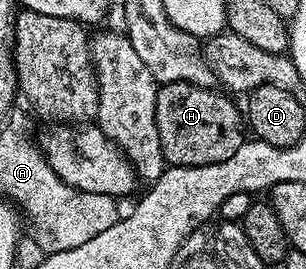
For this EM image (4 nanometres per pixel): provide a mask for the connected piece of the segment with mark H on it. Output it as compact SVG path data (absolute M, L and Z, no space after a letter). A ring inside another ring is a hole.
M184 82L161 85L156 92L156 127L165 163L168 166L201 166L218 164L234 156L246 140L246 118L241 107L239 110L231 100L227 93L216 88Z

